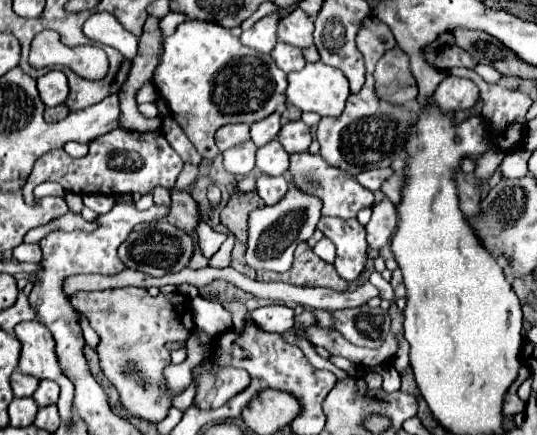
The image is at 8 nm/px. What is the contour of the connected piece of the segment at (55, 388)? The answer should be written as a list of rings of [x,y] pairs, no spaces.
[[[41,380],[39,388],[33,394],[37,406],[49,406],[49,404],[57,404],[59,400],[59,384],[53,380]]]

